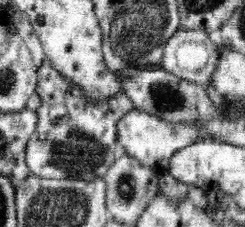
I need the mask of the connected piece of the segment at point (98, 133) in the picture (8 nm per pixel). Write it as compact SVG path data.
M46 55L37 67L37 72L36 91L40 96L41 105L35 111L37 124L32 139L28 142L26 162L30 172L40 179L73 179L90 182L96 178L103 178L107 170L116 162L116 157L114 157L117 139L115 123L122 114L134 108L132 102L121 91L104 99L90 98L87 91L80 87L75 79L60 74L50 57Z

